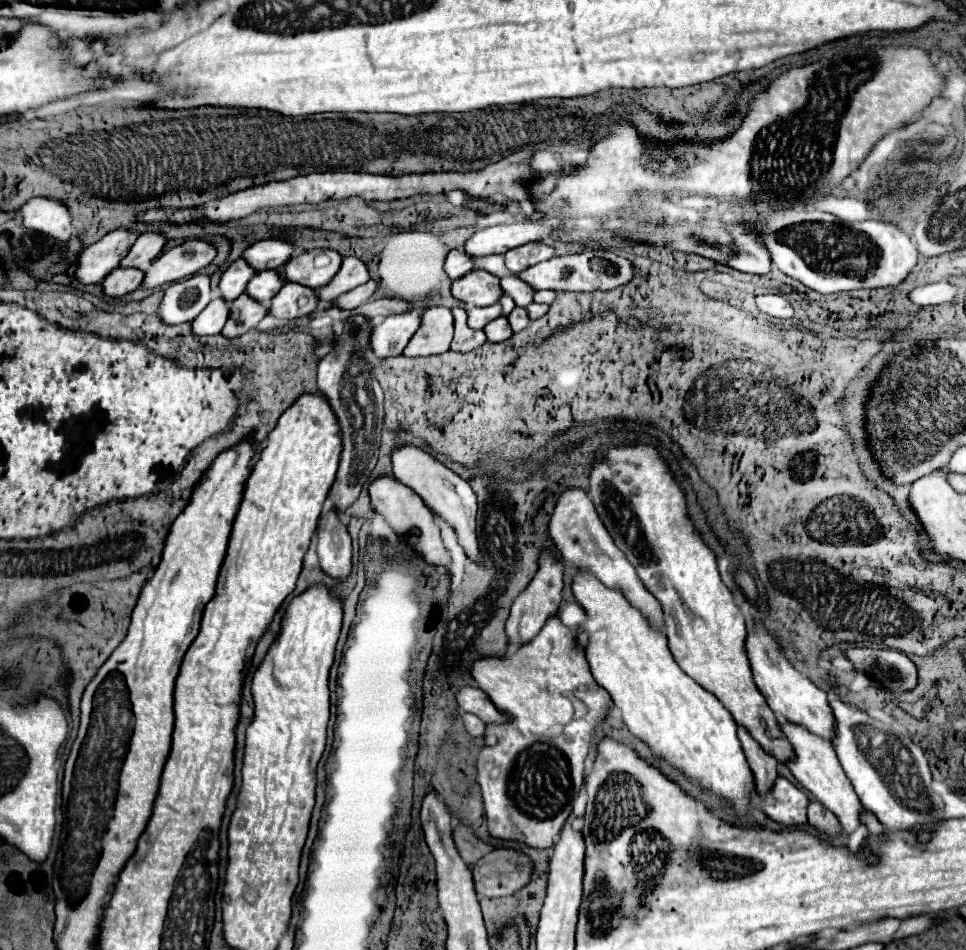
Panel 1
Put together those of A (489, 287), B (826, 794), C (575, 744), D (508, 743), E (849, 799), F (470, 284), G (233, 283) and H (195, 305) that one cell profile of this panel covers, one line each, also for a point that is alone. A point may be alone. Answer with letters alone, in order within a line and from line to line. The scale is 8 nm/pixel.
A F
B E
C D
G
H

